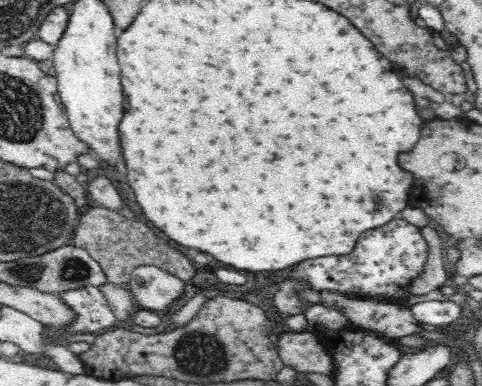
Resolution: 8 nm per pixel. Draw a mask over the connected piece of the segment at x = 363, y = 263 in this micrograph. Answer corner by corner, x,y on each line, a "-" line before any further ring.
392,220
380,230
362,234
350,254
310,258
300,262
292,276
306,280
318,292
350,292
370,300
374,300
374,296
388,296
396,300
396,304
402,304
402,298
408,292
406,284
422,270
426,262
426,242
422,240
420,232
420,228
408,224
406,220

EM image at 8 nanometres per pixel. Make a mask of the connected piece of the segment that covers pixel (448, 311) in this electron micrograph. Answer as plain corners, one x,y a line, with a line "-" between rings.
430,300
430,302
422,302
418,306
412,306
412,316
424,326
432,326
432,328
442,328
448,326
452,322
456,322
462,316
464,306
458,306
454,302
438,302
438,300

